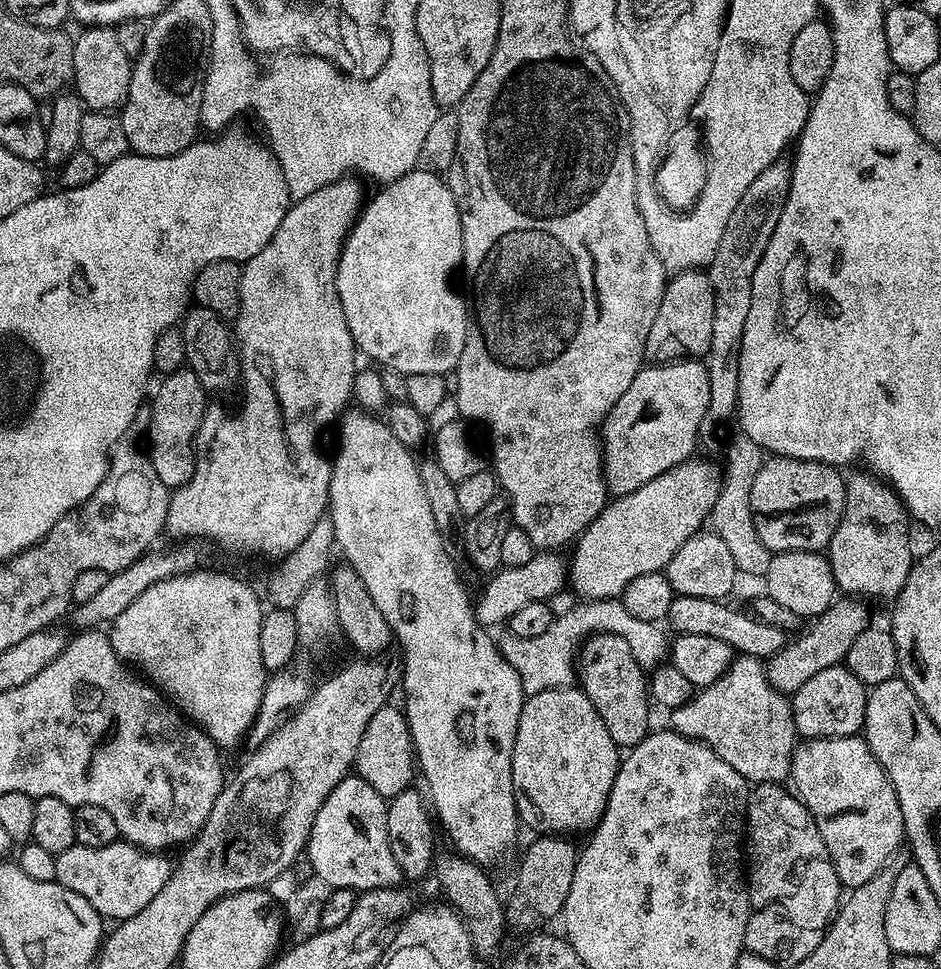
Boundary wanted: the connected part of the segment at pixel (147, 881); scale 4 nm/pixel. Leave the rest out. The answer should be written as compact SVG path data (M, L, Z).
M123 838L110 846L97 848L75 843L57 854L55 881L66 886L66 890L74 890L74 894L82 894L105 921L119 922L134 918L134 914L138 914L138 910L166 886L174 867L173 861L166 857L158 852L146 852Z

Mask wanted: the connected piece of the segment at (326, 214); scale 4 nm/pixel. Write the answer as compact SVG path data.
M351 175L343 176L295 201L286 210L278 230L274 230L274 238L254 258L243 261L234 344L238 349L244 401L236 413L227 412L220 404L209 403L205 407L196 435L196 469L190 482L175 489L168 501L164 532L172 535L173 541L209 540L228 552L283 558L314 530L314 522L326 515L332 461L320 449L320 435L331 424L333 427L349 407L358 371L358 349L346 326L346 314L342 314L336 271L344 239L366 203L359 182Z

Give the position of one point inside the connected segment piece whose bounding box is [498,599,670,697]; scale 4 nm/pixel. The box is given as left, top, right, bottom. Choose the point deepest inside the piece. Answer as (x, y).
(550, 661)

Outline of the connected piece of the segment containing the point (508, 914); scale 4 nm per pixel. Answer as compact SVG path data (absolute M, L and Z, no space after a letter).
M543 834L524 852L512 893L506 896L504 919L509 929L517 928L523 934L532 934L541 927L547 916L559 917L564 910L570 882L574 882L574 866L578 855L577 845L572 845L567 835Z

